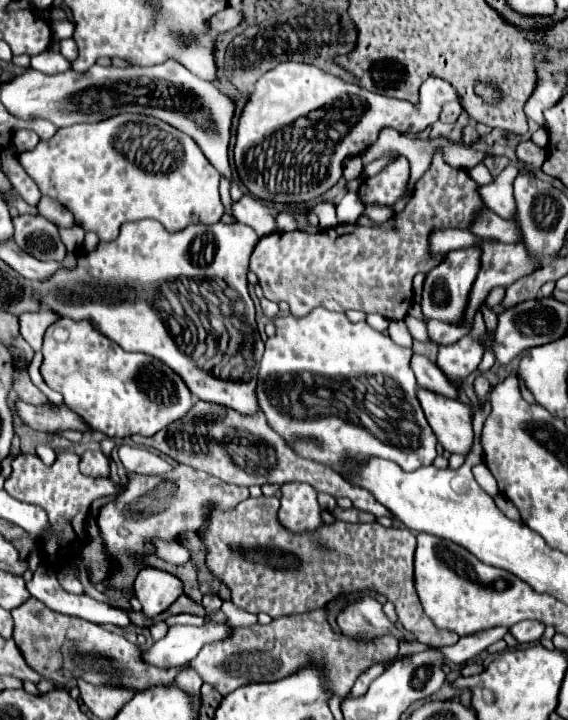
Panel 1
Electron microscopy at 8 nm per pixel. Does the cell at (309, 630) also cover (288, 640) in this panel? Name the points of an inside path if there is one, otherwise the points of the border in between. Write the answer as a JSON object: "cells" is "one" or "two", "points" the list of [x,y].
{"cells":"one","points":[[290,642]]}

